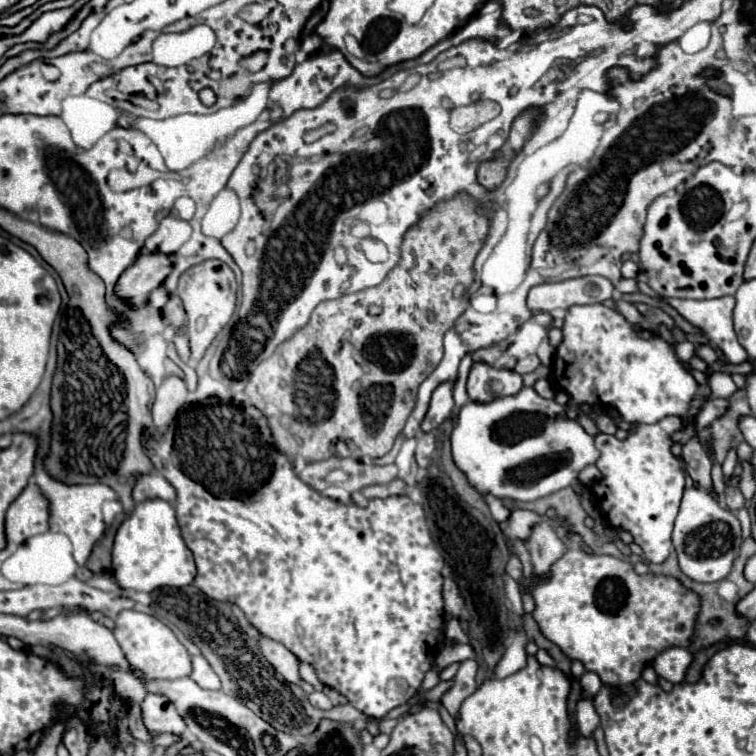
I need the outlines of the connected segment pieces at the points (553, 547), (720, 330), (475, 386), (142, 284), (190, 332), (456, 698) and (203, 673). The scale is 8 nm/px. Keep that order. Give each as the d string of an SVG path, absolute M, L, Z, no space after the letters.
M547 521L539 523L533 529L531 537L527 539L527 549L531 553L535 577L549 575L551 565L555 565L555 561L559 561L559 557L563 557L563 553L567 551L565 543L557 537L557 533Z
M665 297L663 301L669 303L673 309L677 309L689 323L703 329L711 345L719 347L729 363L739 365L749 361L745 349L739 345L737 335L733 331L735 297L717 297L707 301Z
M475 363L467 381L467 395L471 401L493 401L515 395L523 389L521 375L509 369L493 369L491 365Z
M163 253L139 255L137 261L123 271L119 277L119 285L115 285L115 295L131 309L141 307L149 293L157 289L165 277L171 273L171 259Z
M217 259L203 261L187 269L187 273L183 273L183 277L179 279L177 295L181 297L187 313L187 337L191 347L191 359L201 361L207 347L213 343L217 333L227 325L227 321L235 311L235 295L237 295L235 275L225 263Z
M467 659L459 665L459 671L457 675L453 677L453 685L449 687L449 691L441 697L441 703L443 707L455 715L459 705L477 689L477 683L475 683L475 673L477 673L477 663L475 659Z
M195 655L191 661L193 661L191 679L199 687L203 687L203 689L221 689L221 681L219 681L217 673L211 669L211 665L207 663L207 659L203 655Z

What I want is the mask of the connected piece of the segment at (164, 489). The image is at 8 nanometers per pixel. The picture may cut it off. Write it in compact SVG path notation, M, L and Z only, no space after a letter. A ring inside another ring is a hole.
M159 473L139 475L137 477L137 487L133 489L135 503L143 503L143 501L149 501L149 499L155 499L155 497L173 503L177 493L175 493L173 485L165 477L161 477Z

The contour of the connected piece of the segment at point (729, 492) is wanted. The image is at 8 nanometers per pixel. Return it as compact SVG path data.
M727 487L725 489L725 501L727 501L727 507L731 511L739 511L743 505L745 505L745 497L739 489L733 489L733 487Z

